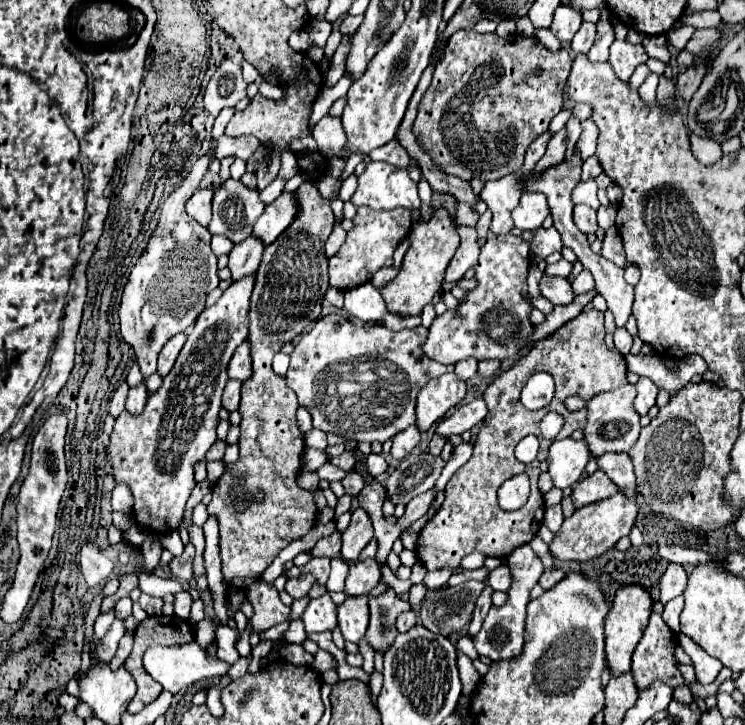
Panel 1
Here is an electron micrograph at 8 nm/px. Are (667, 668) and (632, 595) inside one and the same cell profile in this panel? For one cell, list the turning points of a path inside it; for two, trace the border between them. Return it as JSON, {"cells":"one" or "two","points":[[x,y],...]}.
{"cells":"two","points":[[631,673],[632,657],[635,648],[637,647],[637,644],[641,641],[641,638],[643,637],[645,630],[647,629],[648,621],[652,612]]}

